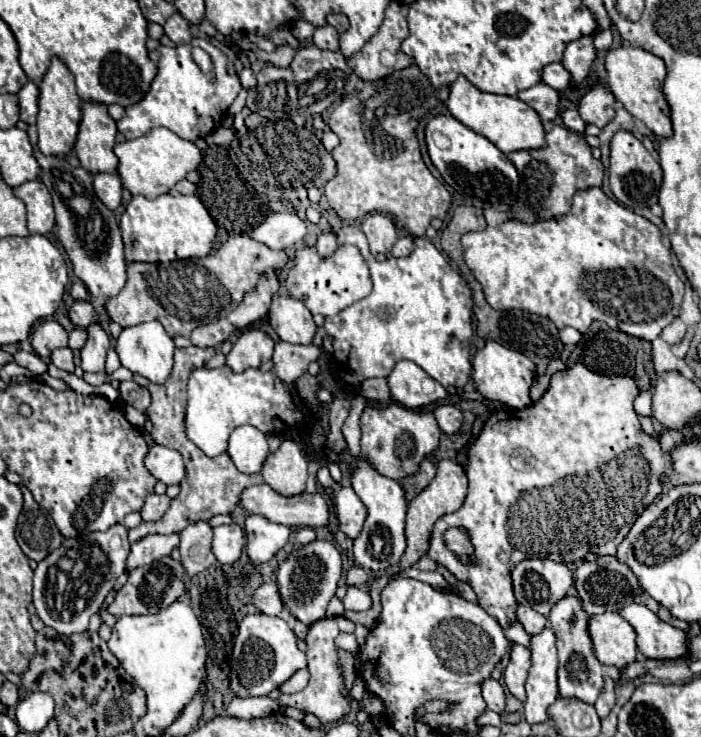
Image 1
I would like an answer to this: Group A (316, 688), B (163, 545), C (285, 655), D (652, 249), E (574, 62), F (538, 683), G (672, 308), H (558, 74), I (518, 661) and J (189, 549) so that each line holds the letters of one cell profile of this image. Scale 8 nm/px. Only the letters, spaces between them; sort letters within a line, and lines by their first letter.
A
B
C
D G
E
F
H
I
J

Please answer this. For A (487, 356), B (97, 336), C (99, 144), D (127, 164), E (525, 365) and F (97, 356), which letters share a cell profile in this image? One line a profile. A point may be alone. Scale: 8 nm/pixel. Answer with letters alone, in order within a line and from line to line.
A E
B F
C
D

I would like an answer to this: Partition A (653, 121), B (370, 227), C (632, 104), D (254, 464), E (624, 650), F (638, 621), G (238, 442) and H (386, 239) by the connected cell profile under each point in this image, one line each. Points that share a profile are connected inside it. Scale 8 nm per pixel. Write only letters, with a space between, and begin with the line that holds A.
A C
B H
D G
E
F

